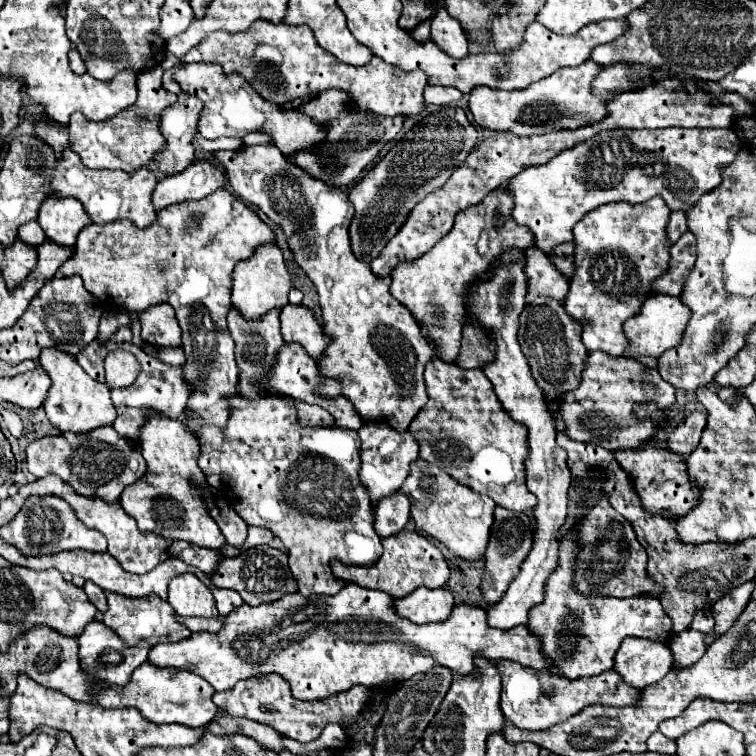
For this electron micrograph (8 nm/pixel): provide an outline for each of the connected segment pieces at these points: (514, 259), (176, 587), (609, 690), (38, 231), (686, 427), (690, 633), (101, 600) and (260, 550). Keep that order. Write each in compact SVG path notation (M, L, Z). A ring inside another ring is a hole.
M512 249L496 259L500 263L494 269L492 279L474 285L474 303L472 315L476 321L482 323L484 329L490 331L492 339L498 345L498 353L494 363L484 367L484 375L494 385L494 393L498 401L508 411L508 415L528 427L528 457L526 465L526 487L530 493L536 495L538 503L534 507L536 519L536 539L532 543L532 551L528 559L520 565L518 577L510 583L506 595L488 609L488 625L496 629L512 629L516 625L528 623L528 611L544 601L544 581L552 569L558 567L558 535L560 527L566 521L566 507L568 507L568 487L572 483L572 473L566 465L566 451L556 443L556 429L554 419L546 407L544 395L536 385L534 377L530 375L530 367L526 357L520 353L520 345L516 339L518 333L518 315L524 309L524 293L526 293L526 275L524 275L524 251Z
M184 573L170 581L168 603L183 617L216 618L218 615L210 589L194 573Z
M498 661L498 669L502 675L502 701L500 709L506 719L510 719L518 729L528 731L544 731L550 729L564 719L580 713L588 705L606 705L606 707L626 707L636 705L640 701L642 691L624 683L616 671L606 671L588 679L560 679L560 675L552 675L552 671L536 673L530 667L512 661Z
M38 221L24 223L24 227L20 227L20 231L18 231L18 237L20 237L24 243L32 245L32 247L38 247L38 245L42 245L42 243L46 241L46 235L44 235L42 227L38 225Z
M694 411L694 413L688 413L684 417L684 421L672 431L672 435L668 437L666 441L666 447L672 451L672 453L678 453L678 455L690 455L698 443L700 443L700 435L706 427L706 413L704 411Z
M686 629L682 633L674 633L670 643L668 643L672 657L674 657L674 669L684 669L692 663L696 663L706 647L704 647L704 635L694 631L694 629Z
M86 581L84 585L84 591L88 595L88 599L92 599L92 605L96 605L98 613L104 613L106 611L106 597L104 597L104 591L100 587L96 587L92 581Z
M260 545L252 549L244 549L238 557L226 557L220 561L220 567L212 575L212 583L218 589L234 589L240 593L246 605L256 607L260 603L272 603L286 593L296 593L296 581L292 579L292 573L288 571L288 555L280 549L274 549L270 545Z

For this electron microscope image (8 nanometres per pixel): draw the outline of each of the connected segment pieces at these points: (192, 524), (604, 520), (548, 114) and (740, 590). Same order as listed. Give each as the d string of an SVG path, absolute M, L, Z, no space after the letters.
M156 413L148 415L150 417L140 429L138 439L138 447L142 457L146 459L148 471L142 479L132 483L132 487L124 489L120 497L124 511L136 519L140 531L154 531L156 535L166 539L184 539L188 543L212 549L224 547L226 539L222 531L208 515L206 505L198 497L198 489L190 485L190 479L194 483L206 483L204 473L196 465L196 459L200 455L200 443L196 435L192 435L180 419L168 419Z
M602 497L594 509L586 513L578 525L576 537L582 545L582 553L576 557L574 567L574 587L584 595L604 595L604 597L632 597L632 595L650 595L660 597L664 587L652 581L646 573L646 549L638 545L636 535L632 535L632 525L616 513L608 499Z
M588 59L578 67L562 67L550 77L532 83L524 91L498 91L488 87L476 87L470 93L470 111L480 127L492 131L510 131L520 137L584 127L584 123L600 123L600 119L608 115L606 107L612 101L596 99L596 95L592 95L592 79L602 69L602 65Z
M748 581L748 583L740 585L740 587L730 589L728 593L722 595L722 599L718 599L714 603L714 607L712 607L714 619L716 619L716 629L714 631L718 635L726 633L734 625L734 621L738 619L738 615L744 611L744 607L746 607L752 591L754 591L754 581Z

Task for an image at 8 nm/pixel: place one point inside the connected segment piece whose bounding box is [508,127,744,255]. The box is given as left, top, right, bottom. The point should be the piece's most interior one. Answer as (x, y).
(680, 165)

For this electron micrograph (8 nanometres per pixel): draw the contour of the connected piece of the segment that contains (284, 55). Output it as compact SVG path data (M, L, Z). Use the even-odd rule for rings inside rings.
M252 23L248 31L240 31L240 35L224 35L224 31L216 31L206 35L188 55L184 55L184 63L206 61L220 63L224 73L240 73L246 81L268 101L276 105L286 105L294 97L316 95L326 89L344 89L350 93L352 107L358 111L372 111L382 117L396 115L418 115L424 109L422 91L426 87L424 71L402 71L396 65L384 63L380 57L372 57L372 61L364 67L352 67L340 63L334 55L328 55L312 35L310 27L304 25L274 25L274 23Z

